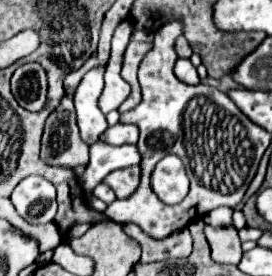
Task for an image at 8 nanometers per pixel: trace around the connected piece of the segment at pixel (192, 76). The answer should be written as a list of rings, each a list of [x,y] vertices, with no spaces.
[[[178,58],[176,60],[176,66],[174,66],[174,74],[180,82],[184,84],[198,84],[200,78],[198,78],[198,72],[196,68],[192,66],[192,62],[188,58]]]

